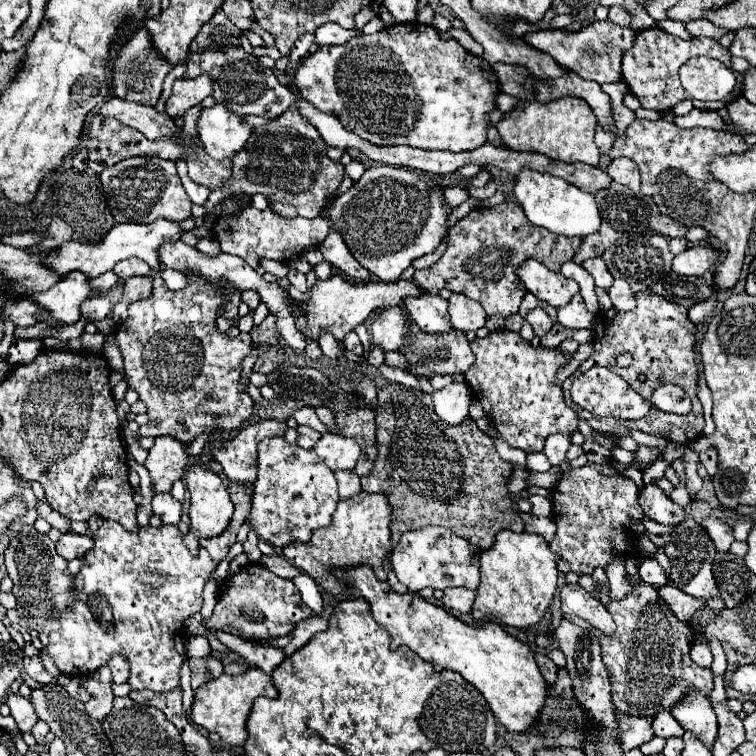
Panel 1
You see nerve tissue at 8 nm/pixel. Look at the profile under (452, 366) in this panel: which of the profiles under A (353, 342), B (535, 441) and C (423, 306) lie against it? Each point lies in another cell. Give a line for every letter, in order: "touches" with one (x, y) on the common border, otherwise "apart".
A: apart
B: touches (474, 357)
C: touches (424, 331)

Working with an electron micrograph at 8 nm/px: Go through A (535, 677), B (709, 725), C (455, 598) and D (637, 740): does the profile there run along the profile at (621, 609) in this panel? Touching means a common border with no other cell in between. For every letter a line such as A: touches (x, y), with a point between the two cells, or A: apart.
A: apart
B: touches (687, 692)
C: apart
D: touches (633, 715)

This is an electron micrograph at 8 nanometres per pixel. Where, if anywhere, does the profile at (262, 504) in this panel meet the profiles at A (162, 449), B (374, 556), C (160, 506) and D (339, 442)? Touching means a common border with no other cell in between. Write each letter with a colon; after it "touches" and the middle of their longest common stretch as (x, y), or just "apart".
A: apart
B: touches (324, 526)
C: apart
D: touches (322, 461)

